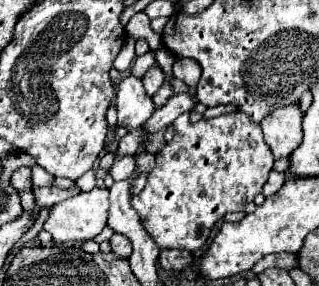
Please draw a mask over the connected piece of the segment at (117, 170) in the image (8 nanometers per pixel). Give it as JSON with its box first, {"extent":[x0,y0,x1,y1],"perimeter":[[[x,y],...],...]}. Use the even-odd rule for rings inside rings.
{"extent":[110,155,135,181],"perimeter":[[[126,155],[116,161],[110,169],[114,181],[121,181],[131,176],[135,169],[135,159],[132,155]]]}

